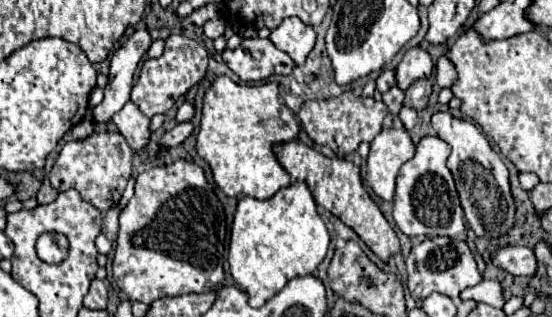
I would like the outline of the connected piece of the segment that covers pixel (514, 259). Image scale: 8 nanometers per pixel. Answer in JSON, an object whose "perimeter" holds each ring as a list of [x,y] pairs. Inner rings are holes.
{"perimeter":[[[500,246],[492,252],[492,262],[512,276],[532,276],[536,272],[534,252],[526,246]]]}

